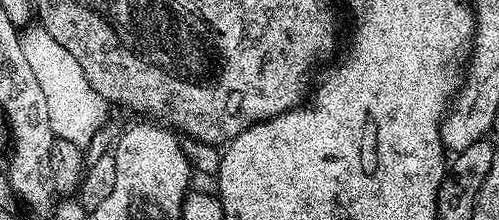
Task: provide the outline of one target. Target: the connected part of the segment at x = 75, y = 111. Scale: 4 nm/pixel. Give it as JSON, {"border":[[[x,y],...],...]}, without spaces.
{"border":[[[34,25],[22,31],[19,46],[27,56],[37,84],[41,84],[41,92],[45,92],[45,104],[49,104],[49,124],[55,137],[69,140],[71,134],[67,134],[67,130],[79,130],[79,122],[83,122],[83,102],[98,102],[101,99],[89,80],[85,80],[81,64],[77,64],[77,60],[73,60],[73,56],[65,52],[65,48],[61,48],[61,44],[57,44],[57,40],[53,40],[42,25]]]}

